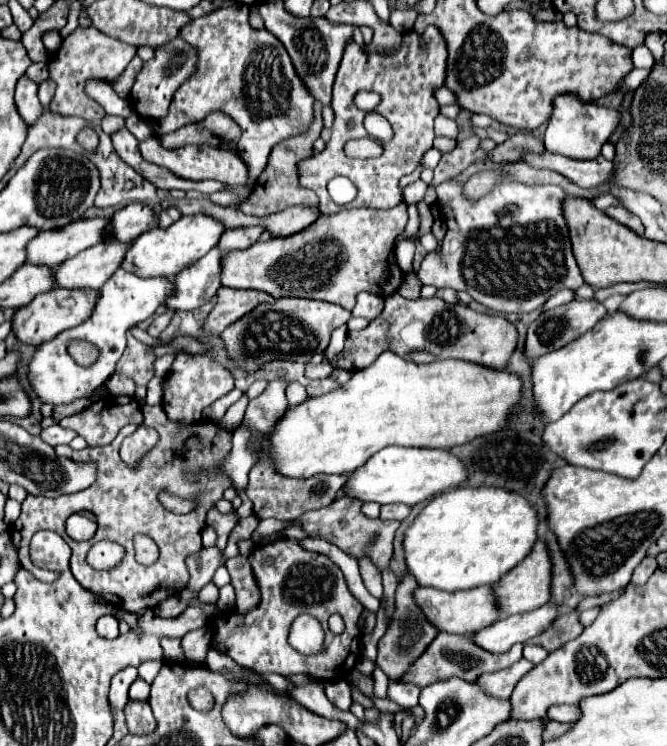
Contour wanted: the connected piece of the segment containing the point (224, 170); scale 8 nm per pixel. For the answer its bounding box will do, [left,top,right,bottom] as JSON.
[138,139,250,185]

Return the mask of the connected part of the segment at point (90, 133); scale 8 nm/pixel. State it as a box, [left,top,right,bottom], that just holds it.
[78,127,98,151]

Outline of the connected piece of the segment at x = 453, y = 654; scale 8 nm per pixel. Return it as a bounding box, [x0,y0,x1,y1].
[402,631,522,687]

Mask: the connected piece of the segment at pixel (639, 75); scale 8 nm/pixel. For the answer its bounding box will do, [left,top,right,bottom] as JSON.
[624,69,650,89]

